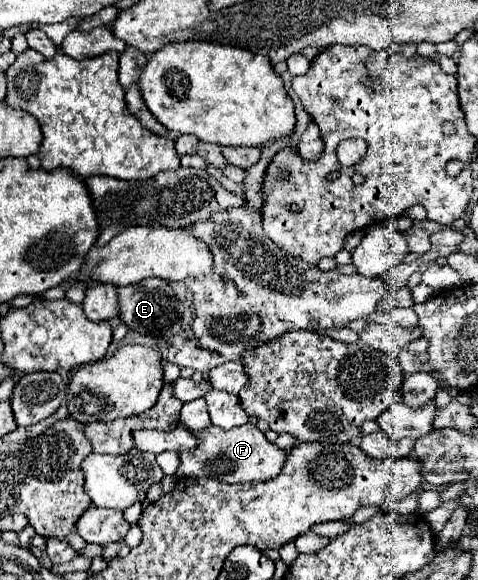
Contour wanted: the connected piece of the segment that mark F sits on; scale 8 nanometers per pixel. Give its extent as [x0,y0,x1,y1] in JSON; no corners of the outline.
[177,423,287,483]

